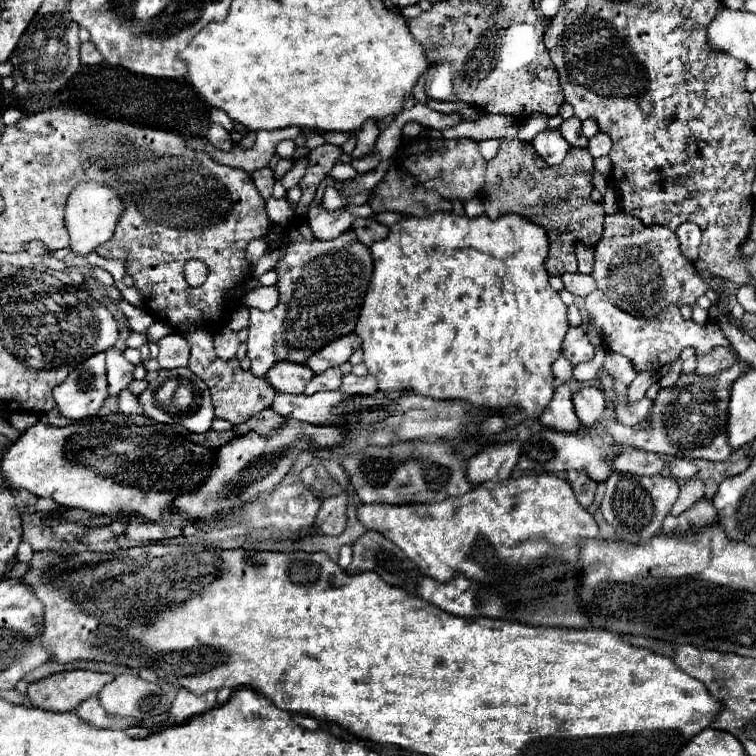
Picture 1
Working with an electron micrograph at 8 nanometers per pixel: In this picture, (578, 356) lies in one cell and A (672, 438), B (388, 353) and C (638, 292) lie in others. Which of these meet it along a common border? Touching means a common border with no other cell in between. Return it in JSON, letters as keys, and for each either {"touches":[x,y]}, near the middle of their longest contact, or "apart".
{"A":"apart","B":{"touches":[562,340]},"C":"apart"}

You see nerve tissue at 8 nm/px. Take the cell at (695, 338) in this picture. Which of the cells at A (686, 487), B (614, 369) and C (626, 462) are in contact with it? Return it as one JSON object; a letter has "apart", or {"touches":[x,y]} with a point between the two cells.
{"A":"apart","B":{"touches":[626,357]},"C":"apart"}

